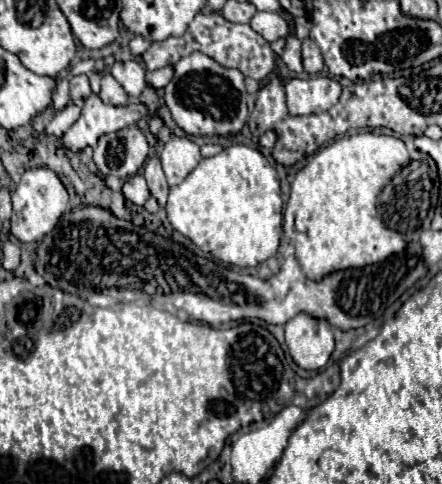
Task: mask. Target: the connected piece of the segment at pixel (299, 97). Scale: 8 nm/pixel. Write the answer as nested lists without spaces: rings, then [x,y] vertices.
[[[313,75],[306,80],[292,78],[284,86],[290,116],[318,114],[330,110],[342,92],[340,82],[328,76]]]

